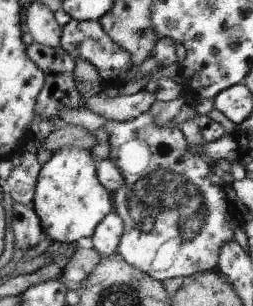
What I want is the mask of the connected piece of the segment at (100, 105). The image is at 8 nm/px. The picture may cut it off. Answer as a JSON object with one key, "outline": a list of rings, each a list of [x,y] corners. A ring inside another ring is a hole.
{"outline":[[[144,87],[135,94],[128,96],[114,95],[113,98],[105,95],[82,98],[84,107],[94,113],[112,121],[130,121],[146,113],[154,103],[154,95]]]}

